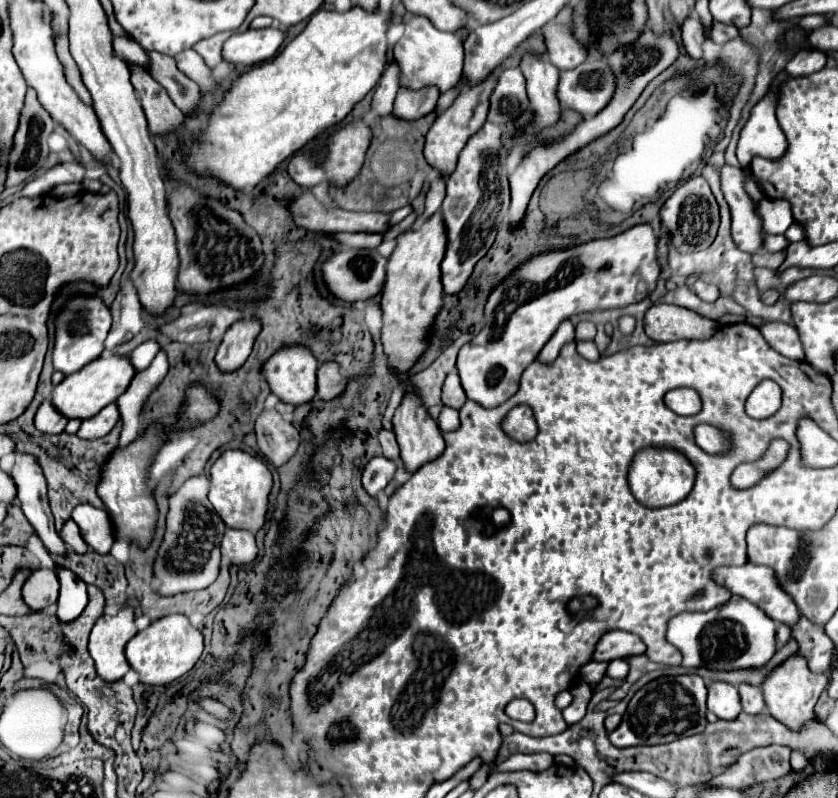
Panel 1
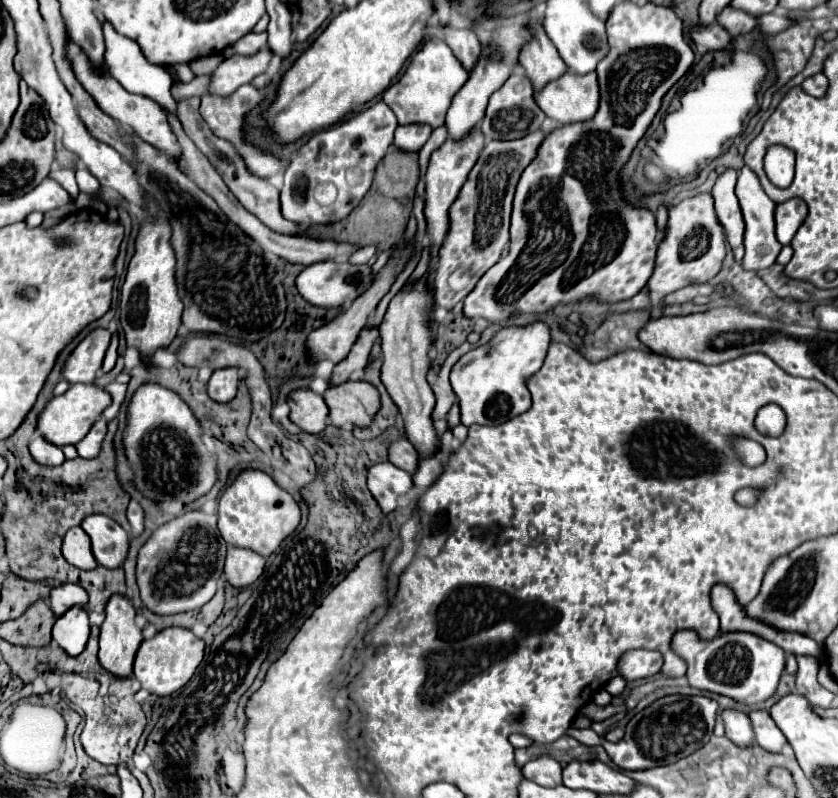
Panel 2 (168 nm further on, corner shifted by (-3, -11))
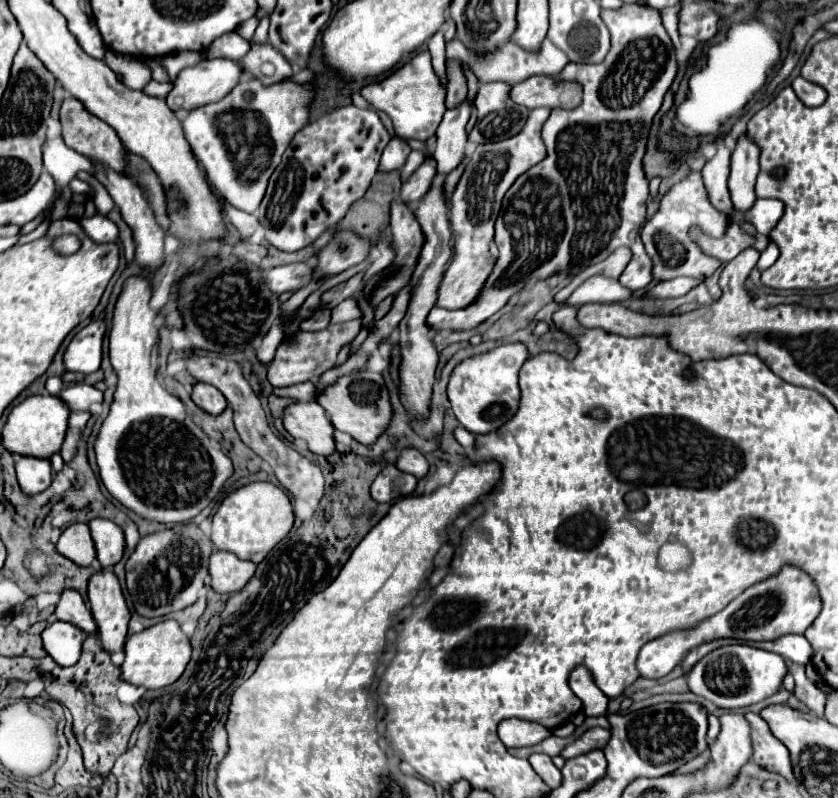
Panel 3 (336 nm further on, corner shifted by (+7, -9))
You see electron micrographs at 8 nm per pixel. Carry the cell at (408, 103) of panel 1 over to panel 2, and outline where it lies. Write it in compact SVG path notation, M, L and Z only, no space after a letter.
M426 124L398 126L398 130L394 134L394 146L404 152L418 152L430 138L430 132L432 132L432 128Z

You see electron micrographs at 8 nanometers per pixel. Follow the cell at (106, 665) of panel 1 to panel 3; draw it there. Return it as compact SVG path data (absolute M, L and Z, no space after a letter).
M98 570L90 578L88 602L98 624L98 640L102 644L102 650L108 654L122 652L128 636L130 610L114 572Z

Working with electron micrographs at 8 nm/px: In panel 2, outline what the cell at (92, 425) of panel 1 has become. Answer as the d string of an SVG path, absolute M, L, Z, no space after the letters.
M100 418L100 420L94 422L94 426L90 428L90 432L76 444L78 456L80 456L80 458L86 458L86 460L98 456L100 444L102 444L104 436L106 436L106 420Z

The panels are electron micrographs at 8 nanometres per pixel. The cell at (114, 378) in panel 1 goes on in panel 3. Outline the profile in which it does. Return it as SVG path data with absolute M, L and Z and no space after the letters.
M30 396L22 404L12 408L8 422L4 426L4 436L2 436L4 446L16 454L50 458L52 454L60 452L64 434L68 430L68 418L70 418L70 412L68 408L64 408L58 396Z

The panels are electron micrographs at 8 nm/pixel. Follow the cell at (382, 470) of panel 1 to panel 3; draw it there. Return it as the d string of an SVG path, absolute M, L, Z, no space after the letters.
M388 464L372 482L370 494L376 502L394 502L404 496L410 496L416 488L416 478L412 474L400 472L394 464Z

